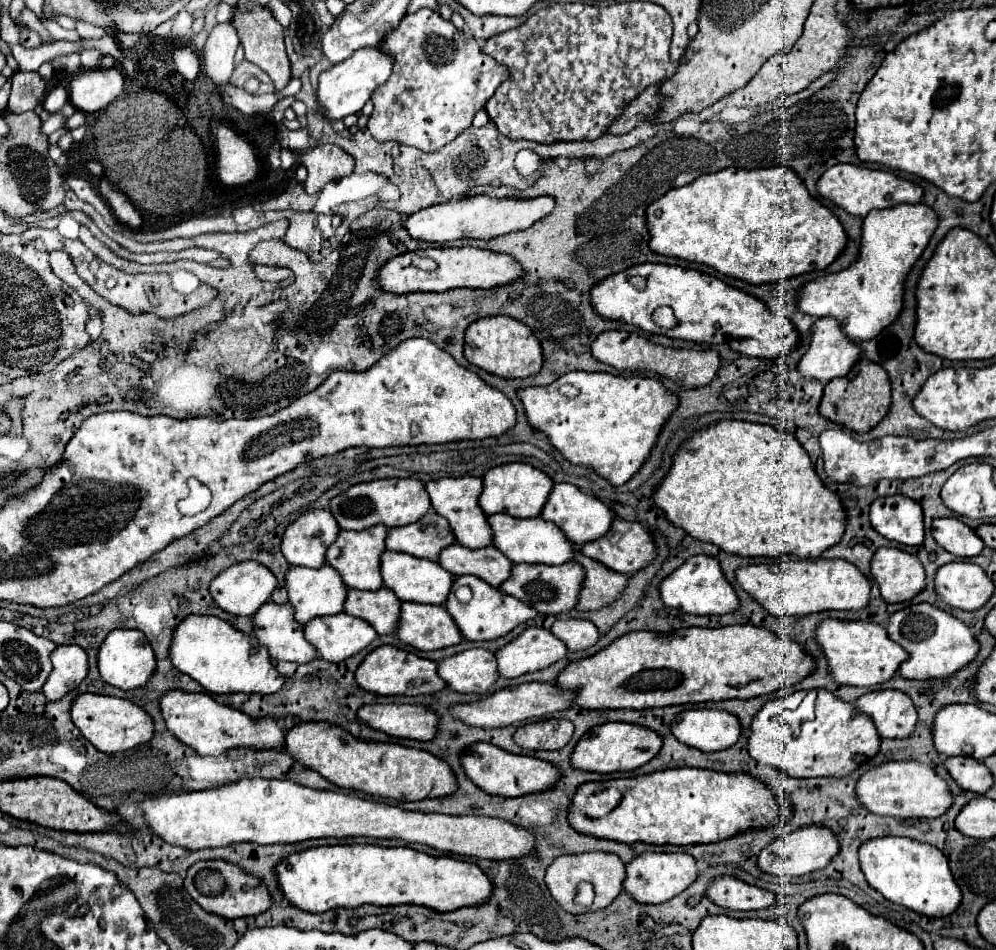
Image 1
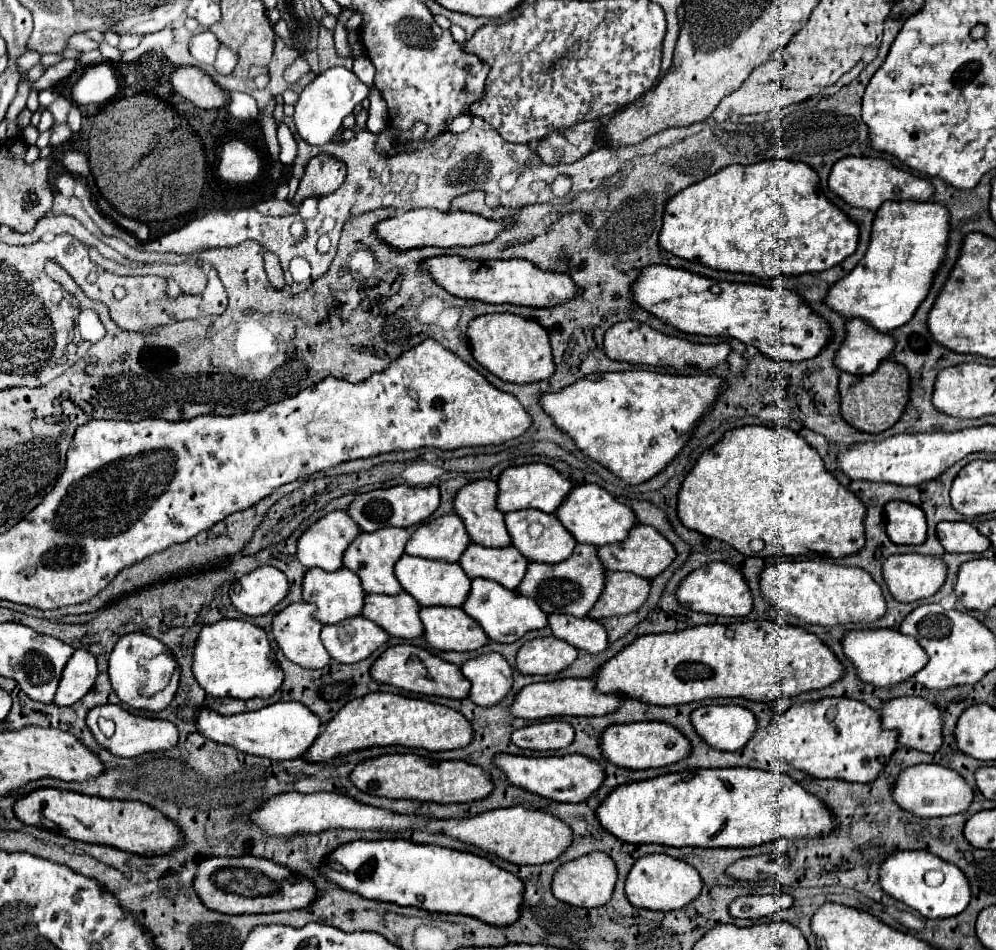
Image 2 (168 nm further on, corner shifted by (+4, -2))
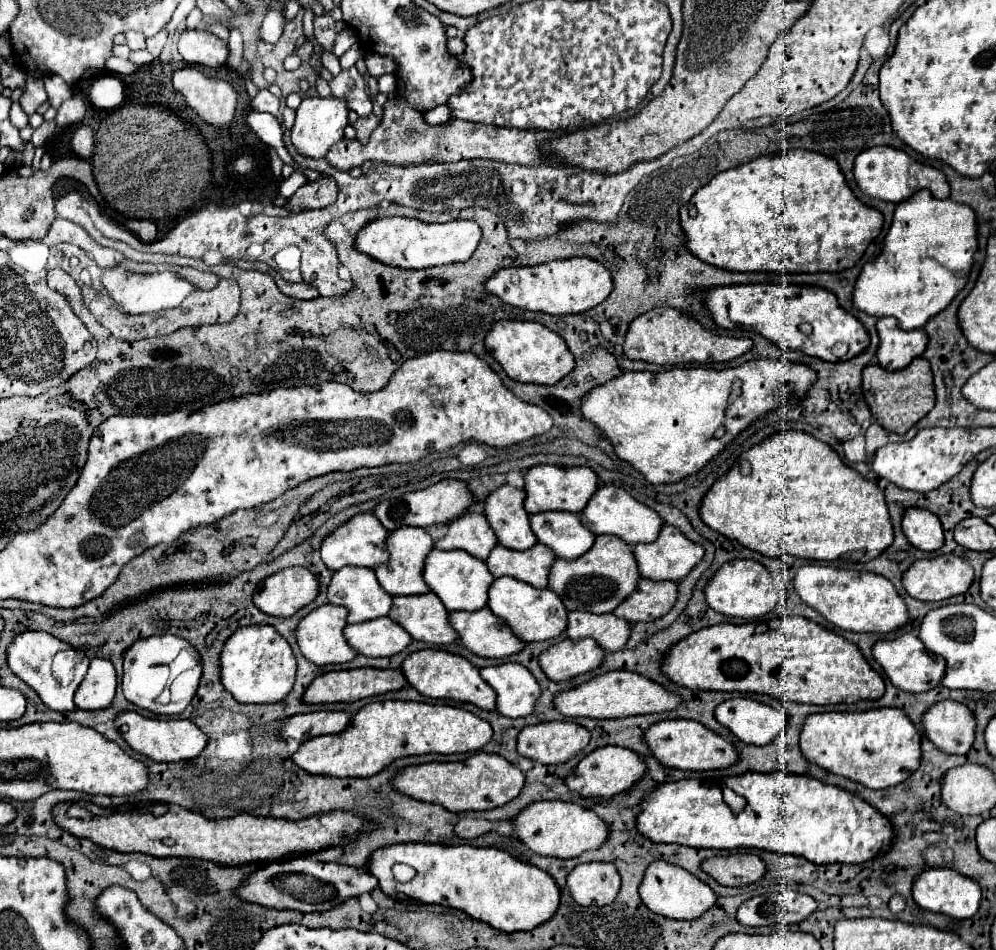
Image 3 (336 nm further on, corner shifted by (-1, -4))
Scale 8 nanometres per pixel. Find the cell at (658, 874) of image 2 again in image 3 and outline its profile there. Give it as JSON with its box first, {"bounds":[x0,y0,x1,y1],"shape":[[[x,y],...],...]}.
{"bounds":[639,860,717,920],"shape":[[[663,860],[653,862],[647,868],[647,874],[641,882],[639,892],[641,892],[643,904],[649,910],[653,910],[655,914],[673,918],[673,920],[697,920],[717,902],[717,894],[705,882],[701,882],[697,876],[683,870],[681,866],[675,866],[675,864],[663,862]]]}

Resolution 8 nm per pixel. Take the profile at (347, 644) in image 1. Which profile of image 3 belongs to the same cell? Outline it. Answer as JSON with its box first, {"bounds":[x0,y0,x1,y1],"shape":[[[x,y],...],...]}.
{"bounds":[345,618,411,656],"shape":[[[375,618],[371,622],[351,624],[345,630],[347,642],[363,656],[393,656],[403,652],[411,642],[411,634],[391,618]]]}

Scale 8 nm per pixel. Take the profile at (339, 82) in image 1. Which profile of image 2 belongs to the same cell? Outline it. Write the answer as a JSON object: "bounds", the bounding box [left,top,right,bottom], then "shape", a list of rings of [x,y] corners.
{"bounds":[294,66,368,146],"shape":[[[334,66],[328,68],[326,72],[318,74],[300,94],[298,104],[294,106],[294,122],[296,122],[296,130],[298,134],[308,140],[314,146],[326,144],[340,128],[340,122],[354,112],[354,108],[368,96],[366,86],[354,76],[352,70],[344,68],[344,66]]]}

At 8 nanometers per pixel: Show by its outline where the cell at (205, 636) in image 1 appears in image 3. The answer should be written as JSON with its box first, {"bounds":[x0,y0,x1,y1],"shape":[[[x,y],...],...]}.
{"bounds":[221,626,295,704],"shape":[[[243,626],[225,644],[221,652],[223,686],[241,704],[271,704],[283,700],[295,682],[295,654],[289,642],[273,626]]]}

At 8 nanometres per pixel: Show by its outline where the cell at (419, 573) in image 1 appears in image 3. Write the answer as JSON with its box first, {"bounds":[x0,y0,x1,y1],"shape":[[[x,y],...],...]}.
{"bounds":[423,548,495,612],"shape":[[[435,548],[427,556],[423,578],[429,584],[431,592],[435,592],[443,600],[449,612],[485,608],[489,600],[489,586],[495,580],[483,560],[473,558],[465,550],[439,550],[439,548]]]}

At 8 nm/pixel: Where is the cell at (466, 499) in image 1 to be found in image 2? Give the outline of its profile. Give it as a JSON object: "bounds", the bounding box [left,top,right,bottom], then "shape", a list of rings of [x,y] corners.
{"bounds":[454,480,510,548],"shape":[[[474,480],[464,484],[454,496],[454,512],[464,522],[470,540],[486,548],[510,544],[502,512],[494,508],[496,490],[494,480]]]}

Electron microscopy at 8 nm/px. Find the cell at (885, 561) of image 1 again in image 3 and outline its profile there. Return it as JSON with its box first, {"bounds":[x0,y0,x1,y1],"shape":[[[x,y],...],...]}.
{"bounds":[903,556,973,602],"shape":[[[959,556],[919,560],[911,570],[907,570],[907,574],[903,574],[903,586],[909,596],[925,602],[941,602],[965,594],[973,580],[973,566]]]}

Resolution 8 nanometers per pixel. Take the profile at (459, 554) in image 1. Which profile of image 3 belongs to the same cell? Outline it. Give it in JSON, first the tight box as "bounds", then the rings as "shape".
{"bounds":[487,544,557,588],"shape":[[[537,544],[535,548],[523,552],[495,546],[487,558],[487,566],[495,578],[513,576],[535,588],[547,588],[549,572],[555,558],[557,556],[543,544]]]}

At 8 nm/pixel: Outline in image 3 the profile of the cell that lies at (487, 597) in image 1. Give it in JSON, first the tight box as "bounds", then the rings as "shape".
{"bounds":[489,576,567,642],"shape":[[[511,576],[497,578],[491,584],[489,608],[493,610],[495,616],[503,618],[523,642],[557,638],[567,628],[567,608],[563,604],[563,600],[553,590],[549,590],[549,588],[539,590],[539,588],[535,588],[527,582],[521,582],[517,578],[511,578]]]}

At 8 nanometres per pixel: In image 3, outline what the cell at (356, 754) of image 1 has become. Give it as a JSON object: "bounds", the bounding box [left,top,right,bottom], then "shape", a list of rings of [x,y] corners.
{"bounds":[395,752,525,812],"shape":[[[477,752],[463,762],[431,762],[421,766],[409,766],[401,770],[395,780],[395,788],[411,798],[441,804],[451,812],[467,810],[491,810],[503,806],[519,796],[525,786],[525,774],[499,754]]]}

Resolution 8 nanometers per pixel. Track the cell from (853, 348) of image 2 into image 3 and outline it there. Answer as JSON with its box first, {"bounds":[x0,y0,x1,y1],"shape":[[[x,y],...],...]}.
{"bounds":[877,318,929,370],"shape":[[[879,318],[877,330],[881,338],[877,360],[887,370],[905,368],[913,358],[925,352],[929,342],[925,330],[903,330],[895,318]]]}

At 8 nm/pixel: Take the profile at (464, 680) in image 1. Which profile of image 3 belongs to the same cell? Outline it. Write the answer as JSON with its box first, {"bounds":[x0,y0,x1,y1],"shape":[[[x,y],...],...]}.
{"bounds":[481,662,541,718],"shape":[[[515,662],[489,666],[481,668],[481,676],[497,692],[497,712],[509,718],[533,714],[541,686],[525,666]]]}

